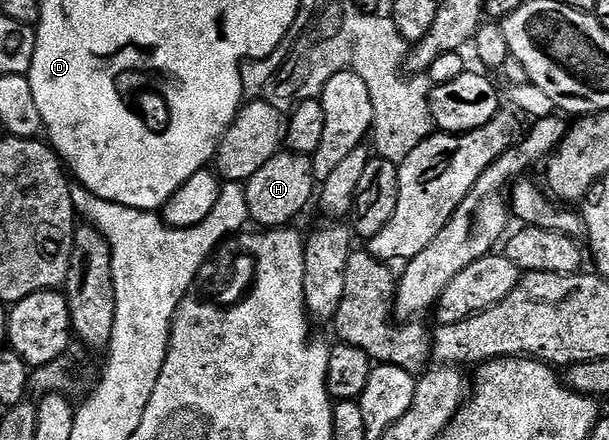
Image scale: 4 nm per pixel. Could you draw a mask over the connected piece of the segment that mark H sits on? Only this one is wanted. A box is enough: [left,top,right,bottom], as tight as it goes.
[244,152,318,228]

